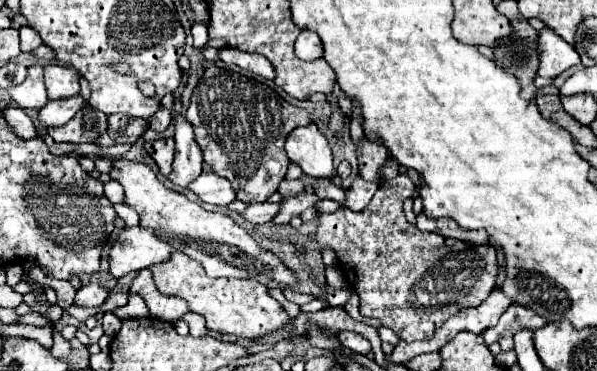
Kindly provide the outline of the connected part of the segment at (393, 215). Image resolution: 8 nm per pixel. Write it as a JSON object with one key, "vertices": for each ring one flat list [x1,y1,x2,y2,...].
{"vertices":[[408,175,382,181,374,193,370,205,364,211,350,211,340,207,334,213,320,215,318,241,326,241,332,247,349,285,359,296,359,312,364,317,378,319,384,327,400,335,402,341,412,343,416,339,432,339,436,327,440,327,450,315,456,315,464,307,478,307,496,287,498,261,496,247,490,243,468,243,438,233,424,233,416,225,410,225,404,217,402,203,412,197,416,185]]}

